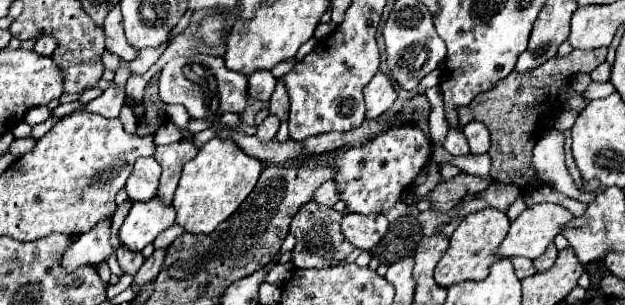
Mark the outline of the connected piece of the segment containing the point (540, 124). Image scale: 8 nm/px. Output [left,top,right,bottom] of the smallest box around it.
[458,48,608,194]

